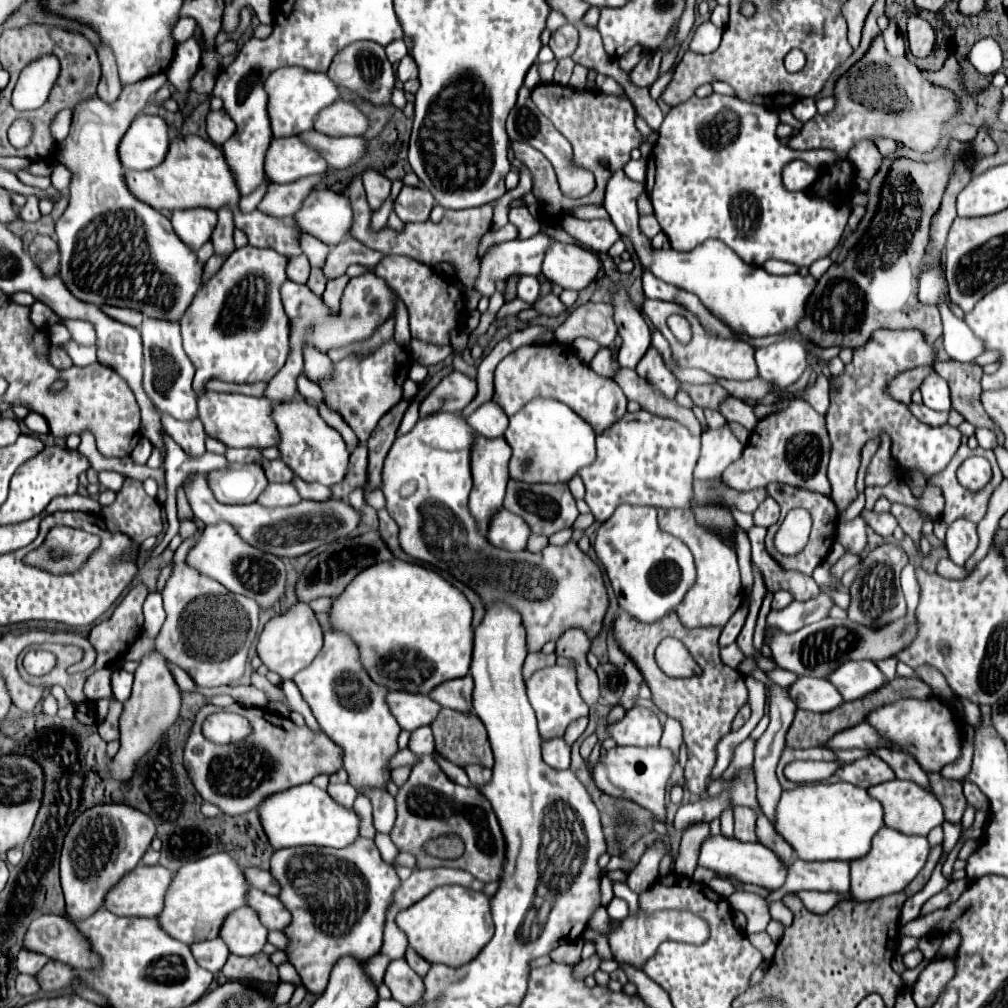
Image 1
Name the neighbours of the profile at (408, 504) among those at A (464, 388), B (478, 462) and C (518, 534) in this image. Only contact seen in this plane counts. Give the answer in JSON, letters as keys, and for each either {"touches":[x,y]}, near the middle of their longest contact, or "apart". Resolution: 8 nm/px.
{"A":{"touches":[432,414]},"B":{"touches":[470,492]},"C":{"touches":[504,548]}}

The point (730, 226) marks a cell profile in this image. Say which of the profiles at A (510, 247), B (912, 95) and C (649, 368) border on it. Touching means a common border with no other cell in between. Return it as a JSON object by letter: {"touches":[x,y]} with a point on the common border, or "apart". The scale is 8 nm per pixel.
{"A":"apart","B":{"touches":[818,148]},"C":"apart"}

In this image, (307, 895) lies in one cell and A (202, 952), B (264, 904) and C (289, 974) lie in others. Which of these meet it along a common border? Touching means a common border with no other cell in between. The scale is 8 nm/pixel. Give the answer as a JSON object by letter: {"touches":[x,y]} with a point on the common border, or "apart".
{"A":"apart","B":{"touches":[287,910]},"C":{"touches":[297,972]}}

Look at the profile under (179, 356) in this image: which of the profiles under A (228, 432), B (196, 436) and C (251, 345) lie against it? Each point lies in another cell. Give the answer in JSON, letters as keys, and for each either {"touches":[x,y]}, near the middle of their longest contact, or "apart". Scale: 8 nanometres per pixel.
{"A":{"touches":[197,409]},"B":{"touches":[177,419]},"C":{"touches":[188,359]}}

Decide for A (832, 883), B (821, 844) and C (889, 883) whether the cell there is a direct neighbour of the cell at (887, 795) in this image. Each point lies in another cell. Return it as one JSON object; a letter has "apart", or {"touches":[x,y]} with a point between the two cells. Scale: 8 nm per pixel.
{"A":"apart","B":{"touches":[880,803]},"C":{"touches":[904,832]}}

